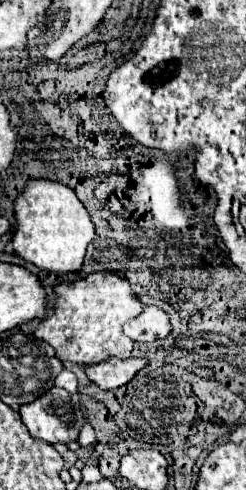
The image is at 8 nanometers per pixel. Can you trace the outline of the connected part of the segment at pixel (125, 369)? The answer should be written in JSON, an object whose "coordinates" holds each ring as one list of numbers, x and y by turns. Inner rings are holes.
{"coordinates":[[108,358,98,364,88,364,88,366,84,366,84,370,86,370,86,376,96,386,100,386,102,390,114,390,114,388,130,382,134,378,134,374,144,366,146,366,144,358,128,358,128,360]]}

